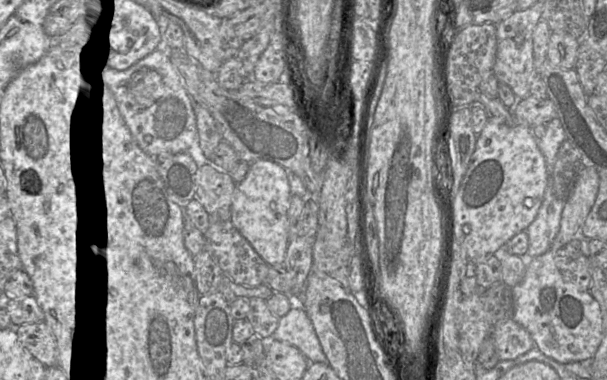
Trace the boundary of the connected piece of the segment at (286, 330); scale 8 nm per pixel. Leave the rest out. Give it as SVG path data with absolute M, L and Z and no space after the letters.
M288 295L292 308L279 318L279 324L271 339L287 342L297 347L309 363L328 363L313 324L303 304L303 295Z

